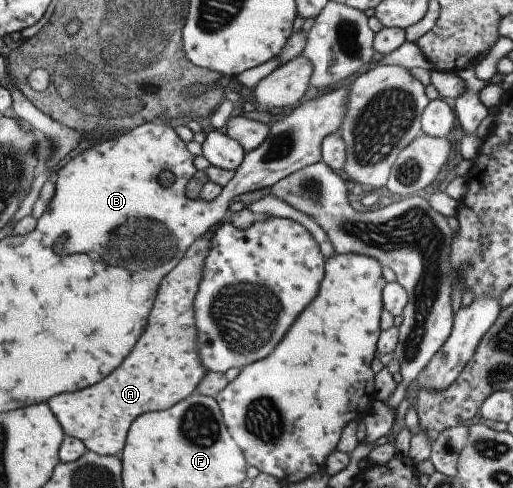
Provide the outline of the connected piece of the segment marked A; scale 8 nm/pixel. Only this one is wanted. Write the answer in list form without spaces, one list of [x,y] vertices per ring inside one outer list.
[[[197,238],[189,245],[179,263],[168,274],[165,274],[159,283],[151,311],[147,316],[145,331],[141,333],[129,355],[113,371],[110,371],[109,375],[89,387],[57,394],[46,401],[65,436],[79,439],[85,445],[86,450],[100,456],[119,456],[123,449],[126,431],[133,419],[145,412],[167,409],[195,391],[196,385],[201,381],[206,370],[197,355],[193,298],[197,293],[207,253],[209,253],[209,240]]]

